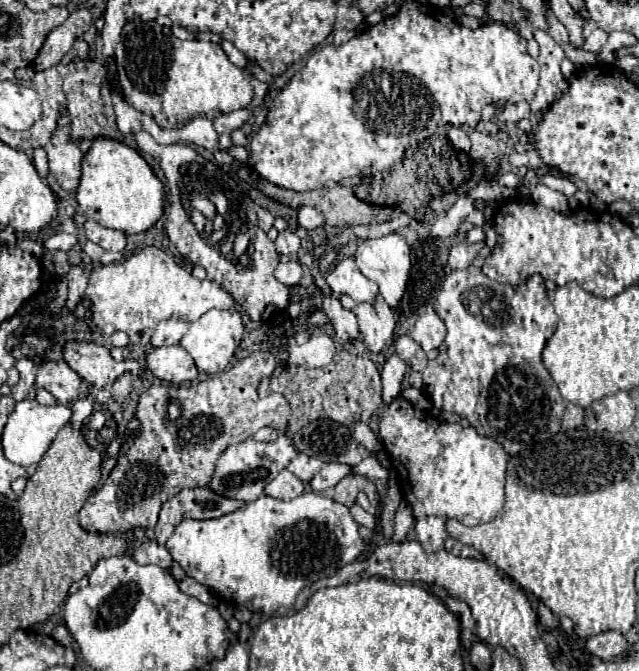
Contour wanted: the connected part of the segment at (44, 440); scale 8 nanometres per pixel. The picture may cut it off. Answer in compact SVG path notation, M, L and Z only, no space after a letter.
M23 399L15 405L13 413L7 419L7 425L3 429L3 437L1 437L1 445L3 445L3 453L9 461L21 465L21 467L31 467L35 463L41 461L43 453L51 447L55 435L59 433L59 429L63 425L67 425L71 417L71 409L65 405L53 405L53 407L45 407L39 405L35 399Z

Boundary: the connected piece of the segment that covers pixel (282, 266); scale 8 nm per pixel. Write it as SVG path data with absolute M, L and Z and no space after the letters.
M295 259L283 261L283 263L279 263L279 265L275 267L273 275L275 275L275 279L279 279L283 285L291 287L291 285L297 285L299 279L303 277L303 267L301 267Z

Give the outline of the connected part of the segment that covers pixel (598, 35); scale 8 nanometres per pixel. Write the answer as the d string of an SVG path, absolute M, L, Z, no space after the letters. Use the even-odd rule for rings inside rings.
M593 29L591 35L585 39L583 49L585 49L585 51L593 51L593 53L597 53L597 51L605 45L605 41L607 41L607 33L601 31L601 29Z

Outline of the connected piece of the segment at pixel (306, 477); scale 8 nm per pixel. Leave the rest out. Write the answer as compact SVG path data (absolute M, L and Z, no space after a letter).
M299 453L291 463L289 463L289 471L293 471L301 481L311 481L313 475L319 473L319 469L323 467L323 463L315 457L309 457L309 455L303 455Z

